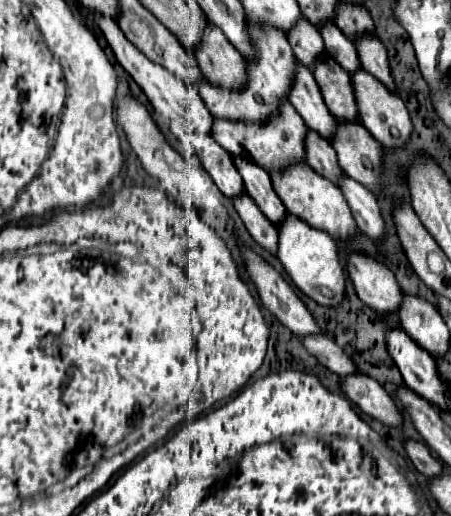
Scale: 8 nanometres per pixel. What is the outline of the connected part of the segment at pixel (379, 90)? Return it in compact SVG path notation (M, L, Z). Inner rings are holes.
M357 69L357 71L349 73L349 77L351 77L353 93L355 93L359 121L385 147L401 147L401 145L405 145L409 141L409 137L411 137L413 125L411 125L411 119L409 119L409 113L407 113L403 101L395 93L391 93L379 79L369 75L365 69Z

